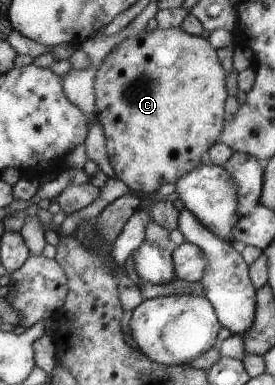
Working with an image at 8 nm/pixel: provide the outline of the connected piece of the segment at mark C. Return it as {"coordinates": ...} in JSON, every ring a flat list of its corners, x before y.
{"coordinates":[[157,26,153,29,142,30,131,37,122,39,108,54,103,56,98,68,95,69,94,77,95,90,95,121,103,128,105,138,105,148,109,164,113,169,115,178,121,180,130,191,145,192,152,194,161,184,175,182,189,170,204,162,208,150,220,138,224,124,224,100,226,100,226,90,224,90,224,70,218,62,216,52,210,48,210,43,200,37,184,32,179,27,161,29]]}

